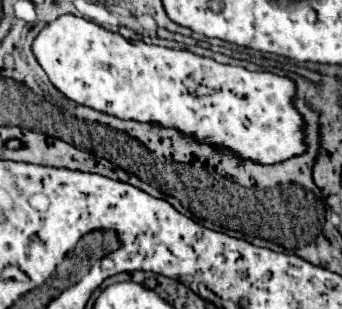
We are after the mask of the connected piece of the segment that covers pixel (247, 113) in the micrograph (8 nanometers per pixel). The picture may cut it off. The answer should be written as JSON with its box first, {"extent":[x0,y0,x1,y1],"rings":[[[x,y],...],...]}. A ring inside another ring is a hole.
{"extent":[33,14,305,164],"rings":[[[63,14],[47,24],[33,42],[33,54],[55,88],[59,88],[69,100],[115,118],[173,126],[199,142],[231,148],[243,158],[259,160],[259,164],[283,162],[305,152],[303,116],[293,108],[295,84],[289,78],[269,72],[249,72],[241,66],[219,64],[211,58],[203,58],[183,49],[157,46],[157,50],[145,50],[145,46],[131,44],[121,34],[109,32],[95,22],[73,14]]]}

